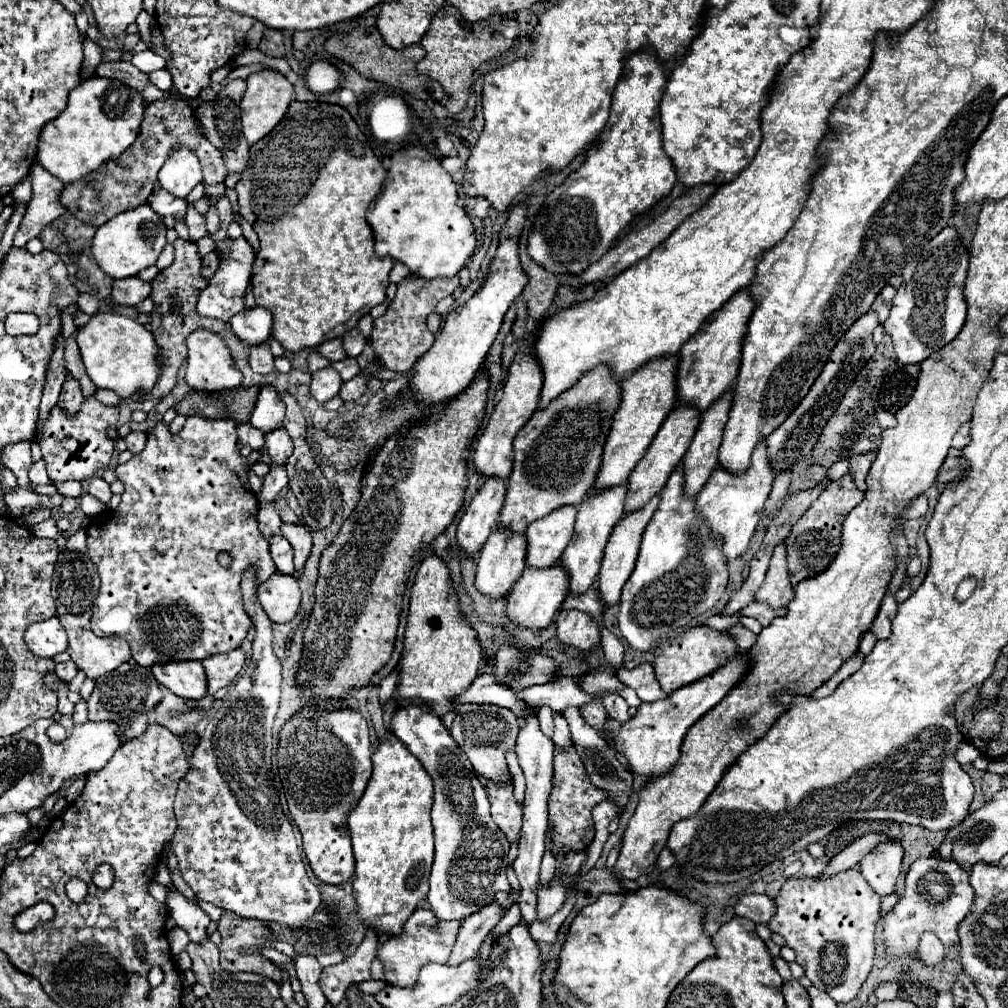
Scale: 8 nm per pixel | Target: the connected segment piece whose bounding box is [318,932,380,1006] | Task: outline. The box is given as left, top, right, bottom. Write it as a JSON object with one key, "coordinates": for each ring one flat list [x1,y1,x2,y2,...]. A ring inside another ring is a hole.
{"coordinates":[[366,932,366,938,352,956,348,956,344,962,336,966,326,966,322,970,318,986,322,988,324,996,332,1002,332,1006,336,1006,344,998,346,984,364,982,370,978,370,964,376,958,378,946,380,944,374,932]]}

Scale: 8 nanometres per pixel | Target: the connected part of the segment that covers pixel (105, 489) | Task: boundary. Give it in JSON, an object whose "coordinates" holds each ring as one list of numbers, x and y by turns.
{"coordinates":[[94,478,94,480,90,482,90,486,88,486,88,492,90,492,96,500,100,500,104,506,108,506,108,502,110,502,110,498,112,498,110,484,108,484,106,480,102,480,102,478]]}

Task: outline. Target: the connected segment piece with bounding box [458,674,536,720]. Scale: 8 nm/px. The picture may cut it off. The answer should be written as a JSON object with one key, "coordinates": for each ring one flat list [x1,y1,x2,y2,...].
{"coordinates":[[494,674,478,676,474,680,474,684,470,686,470,690,466,692,466,696,462,696,462,700,458,700,458,704,462,704,462,702,504,706,504,708,512,710,522,720,528,720,528,718,536,716,536,708,530,708,524,700,518,700,516,690,512,690,506,684,500,684]]}

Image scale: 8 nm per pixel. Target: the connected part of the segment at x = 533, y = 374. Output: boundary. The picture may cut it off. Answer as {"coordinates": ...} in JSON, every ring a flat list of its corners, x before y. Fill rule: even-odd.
{"coordinates":[[530,336,518,350,518,354,508,370,508,378,502,388,502,396,490,416,490,422,488,422,484,434,480,436,480,440,474,448,476,472,480,476,484,476,486,480,488,478,508,480,510,470,512,470,512,440,518,434,518,430,530,420,532,412,538,408,538,392,542,388,542,372,538,368,538,362,532,360,532,352,530,352,532,340,534,340,534,336]]}

